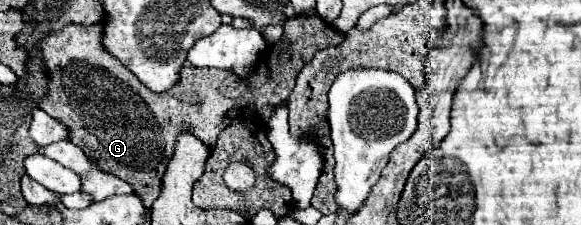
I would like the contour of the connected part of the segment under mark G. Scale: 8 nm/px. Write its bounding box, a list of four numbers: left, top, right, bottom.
[39,16,343,208]

